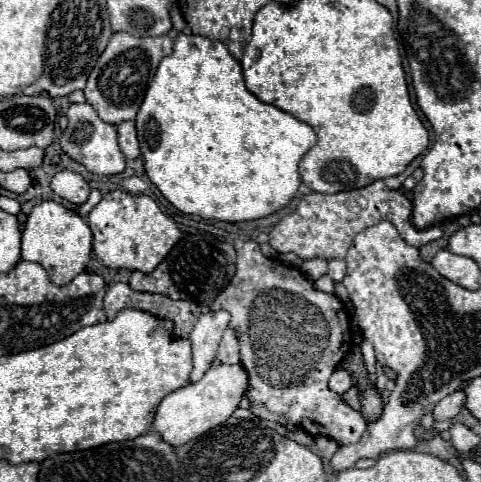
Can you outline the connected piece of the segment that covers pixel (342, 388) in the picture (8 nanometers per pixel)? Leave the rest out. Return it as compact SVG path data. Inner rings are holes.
M338 368L338 370L332 374L332 378L330 378L330 382L328 382L328 388L330 388L332 392L336 392L336 394L342 396L348 388L352 388L352 378L350 378L350 374L348 374L346 370Z

